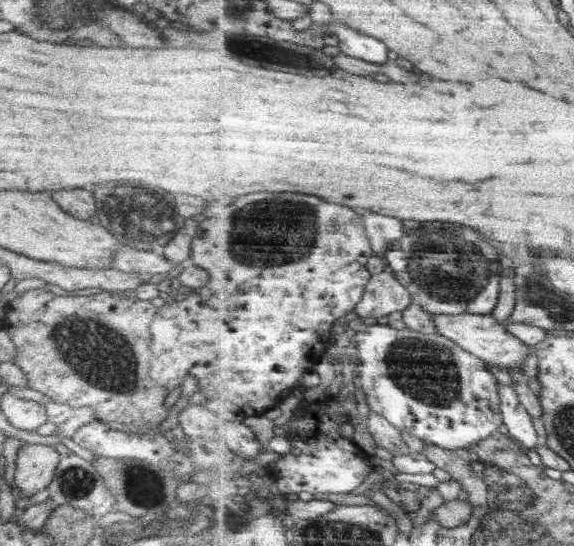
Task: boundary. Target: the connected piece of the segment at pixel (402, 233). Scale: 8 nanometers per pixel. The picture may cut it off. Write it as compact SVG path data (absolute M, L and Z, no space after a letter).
M363 211L369 238L373 240L374 250L379 256L385 257L398 243L410 233L404 227L404 221L372 211Z

